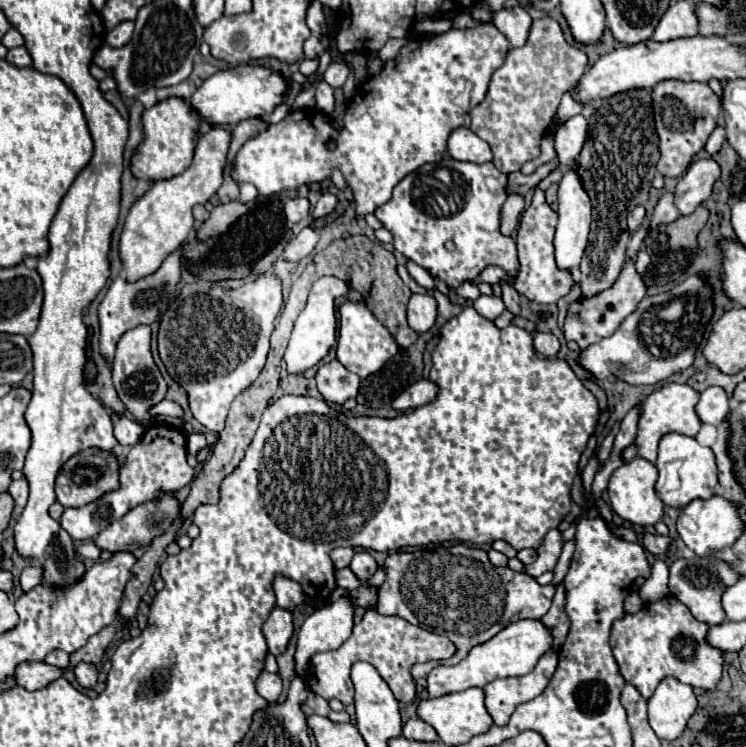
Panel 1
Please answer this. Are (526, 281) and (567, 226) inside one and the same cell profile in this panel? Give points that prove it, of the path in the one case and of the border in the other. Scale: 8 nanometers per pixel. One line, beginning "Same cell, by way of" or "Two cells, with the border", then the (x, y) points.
Two cells, with the border (557, 212), (556, 232), (553, 234), (553, 248), (555, 253), (556, 265), (558, 265), (558, 267), (560, 269), (563, 269), (564, 271), (574, 273)

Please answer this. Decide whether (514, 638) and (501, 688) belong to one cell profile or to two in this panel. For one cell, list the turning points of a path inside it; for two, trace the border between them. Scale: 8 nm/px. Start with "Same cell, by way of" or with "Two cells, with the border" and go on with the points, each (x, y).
Two cells, with the border (483, 688), (488, 683), (499, 678), (527, 675), (530, 671), (534, 670), (540, 657), (552, 648)

